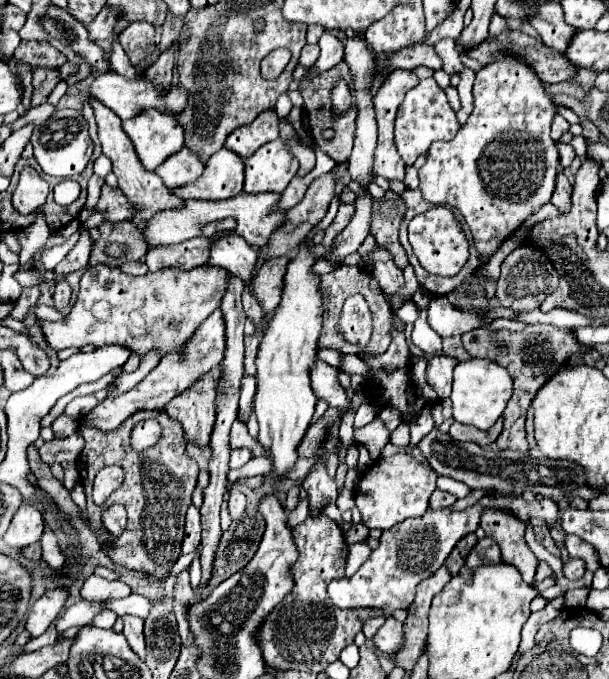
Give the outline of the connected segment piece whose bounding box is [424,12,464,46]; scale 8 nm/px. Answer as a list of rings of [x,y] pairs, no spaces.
[[[454,12],[454,14],[452,14],[452,20],[444,20],[442,24],[438,24],[432,32],[428,32],[428,34],[424,36],[424,42],[426,42],[428,46],[434,46],[434,44],[438,44],[438,42],[444,40],[444,38],[454,38],[454,40],[456,40],[456,38],[460,36],[462,28],[464,28],[462,18],[464,18],[464,16],[460,16],[460,12]]]

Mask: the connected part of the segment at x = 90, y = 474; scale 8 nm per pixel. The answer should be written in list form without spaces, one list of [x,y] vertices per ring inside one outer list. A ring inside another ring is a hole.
[[[164,410],[156,412],[136,412],[132,418],[124,420],[120,428],[112,432],[96,432],[96,428],[82,428],[82,436],[86,440],[86,446],[78,458],[78,472],[84,484],[86,492],[86,516],[90,522],[90,528],[96,536],[110,534],[104,528],[102,514],[112,506],[120,504],[128,512],[128,524],[120,536],[114,536],[114,540],[102,542],[102,552],[118,566],[130,568],[130,570],[142,570],[146,574],[156,574],[158,578],[164,578],[176,558],[180,556],[180,540],[184,536],[184,516],[188,506],[192,504],[192,492],[198,484],[198,464],[196,460],[188,458],[184,454],[186,444],[182,438],[182,428],[176,420],[172,420]],[[156,418],[162,426],[162,438],[160,442],[146,450],[146,452],[132,452],[130,450],[130,430],[140,422]],[[118,464],[126,472],[126,482],[120,490],[116,490],[102,506],[96,506],[90,498],[92,494],[92,480],[96,472],[102,466]]]

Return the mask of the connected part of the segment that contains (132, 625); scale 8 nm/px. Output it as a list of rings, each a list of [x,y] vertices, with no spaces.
[[[122,616],[124,620],[124,636],[132,648],[132,652],[138,656],[138,658],[146,658],[146,642],[144,642],[144,620],[140,618],[134,618],[134,616]]]

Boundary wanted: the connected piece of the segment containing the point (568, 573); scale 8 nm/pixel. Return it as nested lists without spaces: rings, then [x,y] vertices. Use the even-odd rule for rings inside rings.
[[[570,560],[568,564],[564,564],[564,576],[568,580],[580,580],[586,574],[586,562],[584,560]]]

